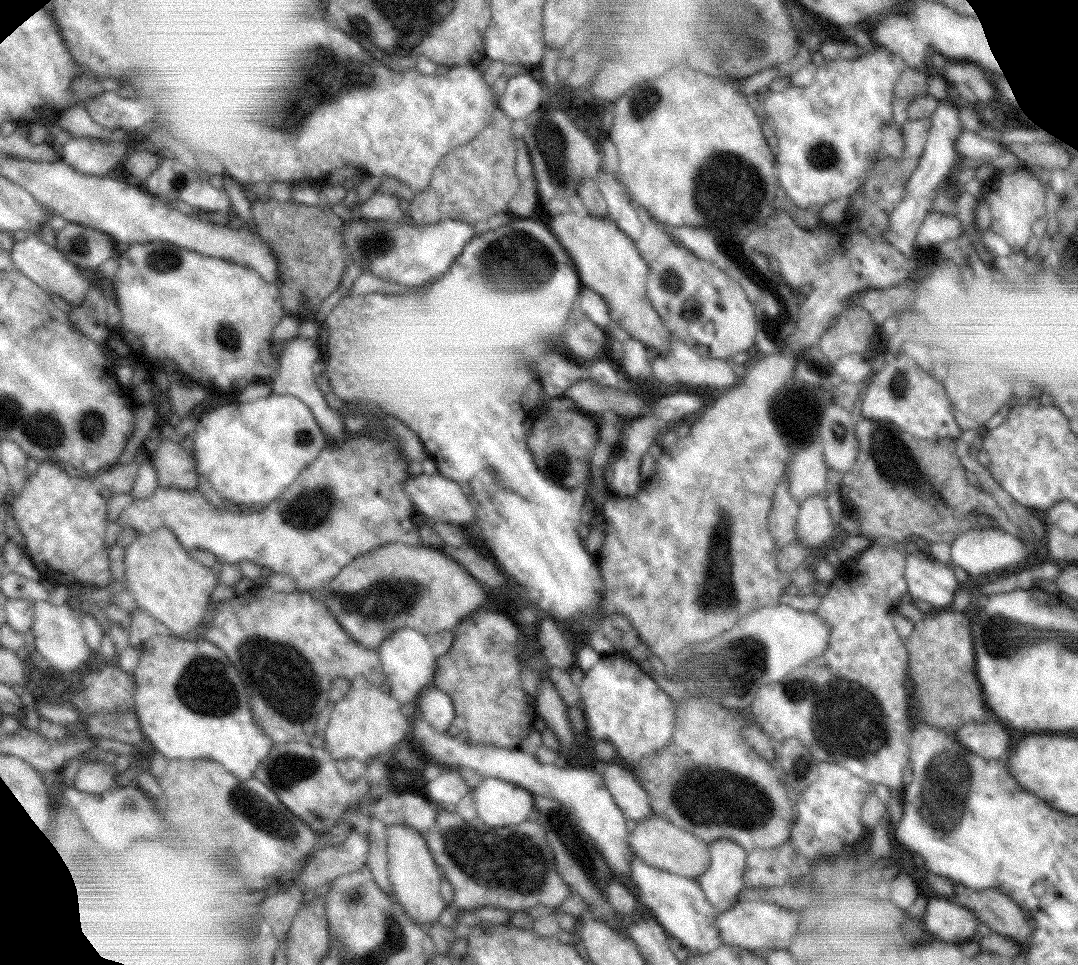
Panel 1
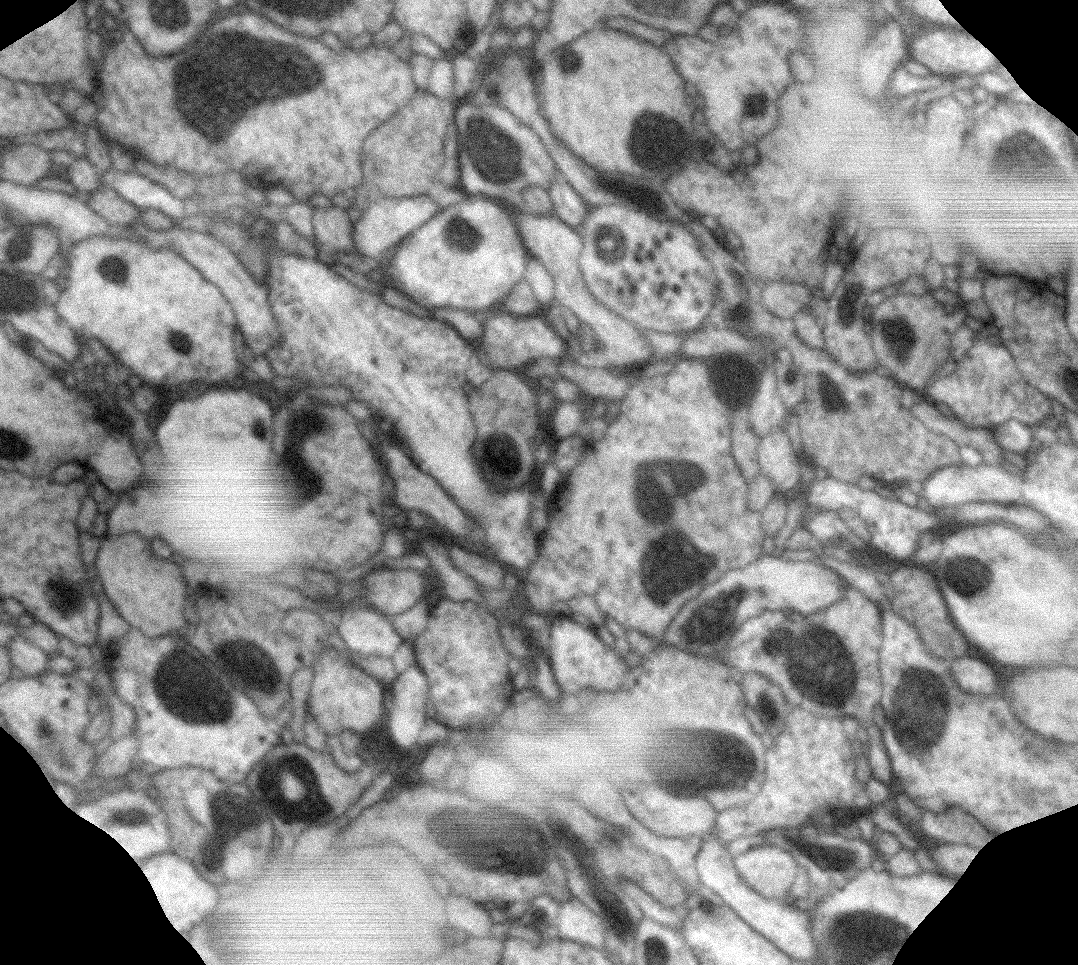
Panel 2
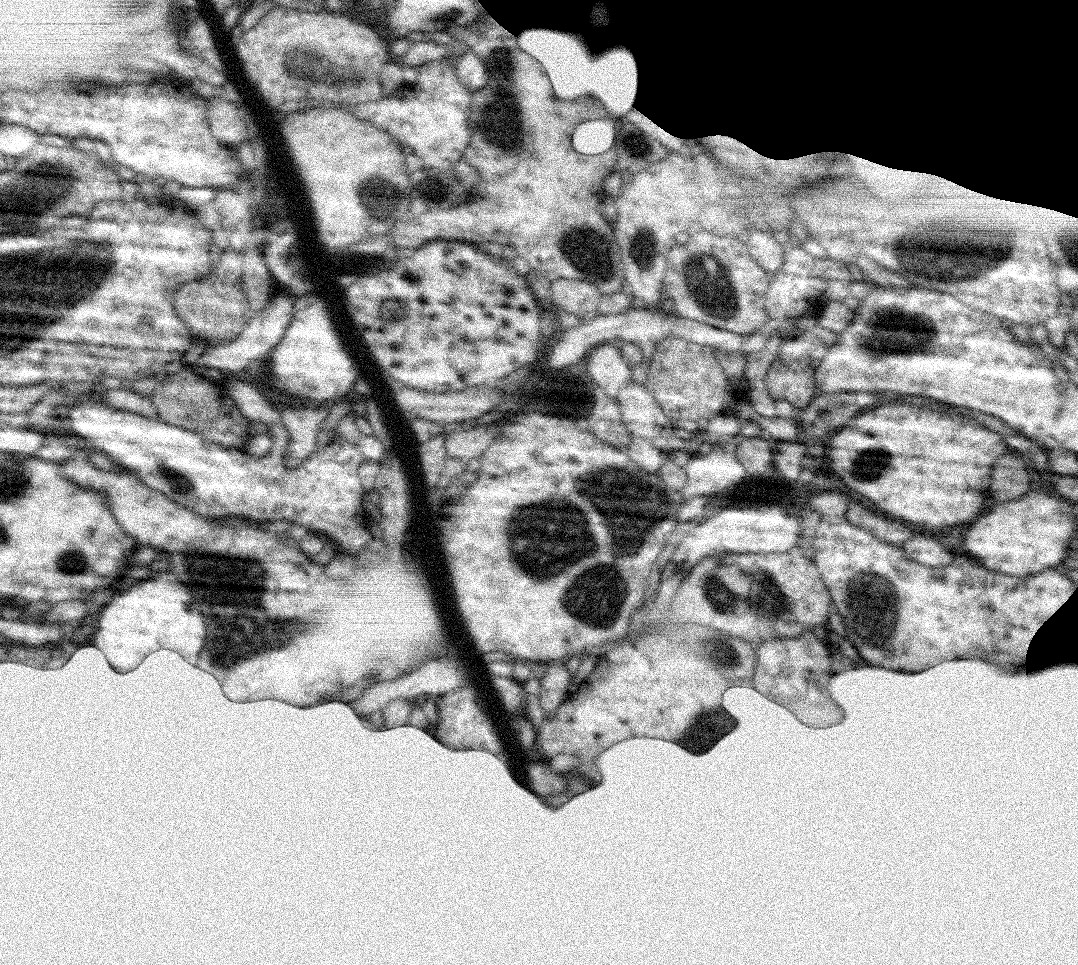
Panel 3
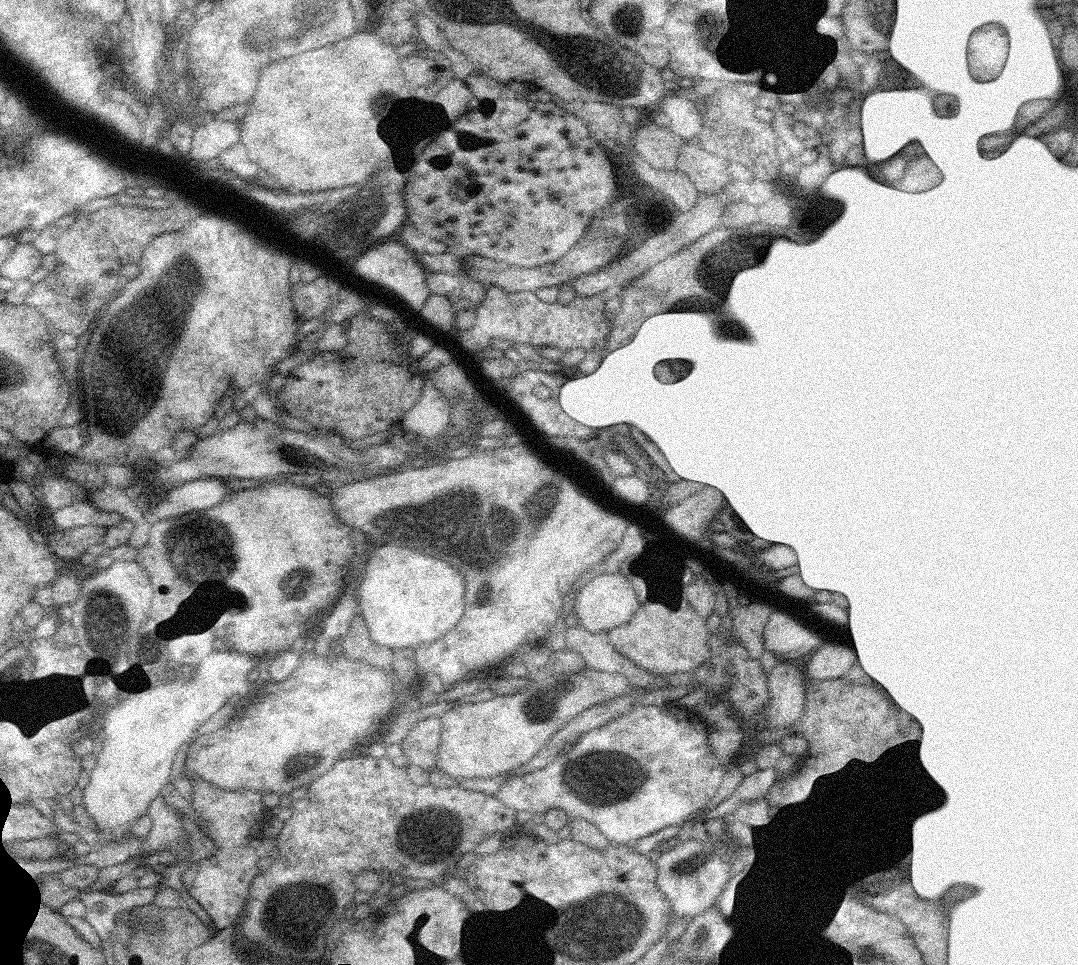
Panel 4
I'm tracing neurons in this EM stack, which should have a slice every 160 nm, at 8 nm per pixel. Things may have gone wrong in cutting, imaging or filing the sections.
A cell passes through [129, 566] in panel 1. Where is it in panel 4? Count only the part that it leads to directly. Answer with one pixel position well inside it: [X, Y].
[492, 738]

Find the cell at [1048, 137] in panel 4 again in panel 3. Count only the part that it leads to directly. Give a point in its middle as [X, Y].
[925, 549]

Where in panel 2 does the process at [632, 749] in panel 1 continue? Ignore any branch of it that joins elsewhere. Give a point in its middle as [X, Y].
[579, 659]

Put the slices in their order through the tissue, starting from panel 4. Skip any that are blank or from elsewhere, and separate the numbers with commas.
4, 3, 2, 1

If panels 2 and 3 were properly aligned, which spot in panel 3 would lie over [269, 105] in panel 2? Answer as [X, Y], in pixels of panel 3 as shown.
[57, 318]

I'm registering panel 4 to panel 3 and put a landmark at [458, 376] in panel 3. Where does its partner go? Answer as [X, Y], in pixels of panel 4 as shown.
[542, 249]

